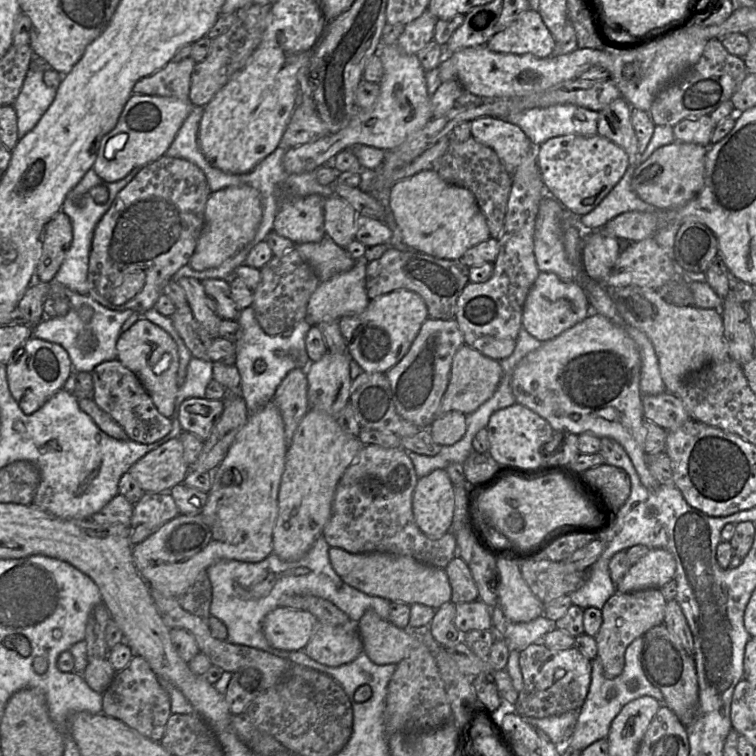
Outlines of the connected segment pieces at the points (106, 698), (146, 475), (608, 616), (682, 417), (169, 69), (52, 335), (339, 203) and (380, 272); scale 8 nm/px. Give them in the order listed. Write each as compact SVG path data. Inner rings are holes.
M134 656L127 667L115 674L102 697L102 713L106 716L122 721L153 741L159 742L164 736L167 721L172 714L170 696L144 658Z
M176 437L148 452L129 472L145 493L162 493L183 483L189 469L182 443Z
M649 588L630 593L612 595L601 609L602 625L595 641L598 648L597 656L600 658L604 674L613 679L623 672L625 664L625 651L636 638L642 637L650 628L664 623L666 599L660 588Z
M667 391L642 396L641 402L645 420L666 431L672 431L691 419L681 399Z
M190 56L177 62L171 60L160 70L138 80L133 93L189 100L195 65L196 62Z
M54 280L48 282L49 296L67 298L70 310L65 316L43 319L37 326L32 328L33 336L52 343L59 344L68 353L73 370L77 372L89 372L98 364L117 359L116 343L121 335L121 327L134 313L133 310L115 311L108 309L96 302L89 295L81 295L63 286ZM82 308L92 309L92 318L89 322L83 322L79 317Z
M332 194L324 201L325 236L346 248L355 239L357 212L350 203Z
M389 247L379 259L366 265L365 289L370 300L397 289L407 289L422 297L428 316L434 319L454 318L458 297L468 282L469 267L460 260L441 259L417 250Z

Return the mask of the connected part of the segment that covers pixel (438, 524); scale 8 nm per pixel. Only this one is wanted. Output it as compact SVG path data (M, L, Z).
M436 469L418 479L412 496L413 517L431 539L451 530L455 509L454 485L445 469Z

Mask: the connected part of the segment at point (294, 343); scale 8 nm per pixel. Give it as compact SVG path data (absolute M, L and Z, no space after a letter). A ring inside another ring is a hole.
M251 306L240 311L236 321L241 328L241 336L235 342L235 366L241 377L240 395L245 400L249 417L272 400L277 387L288 373L296 368L306 370L309 366L311 361L307 354L305 339L311 325L306 319L303 319L295 323L292 328L284 333L269 336L261 328ZM291 350L298 350L298 356L289 357L288 354ZM257 360L265 362L266 369L262 373L257 373L254 369Z

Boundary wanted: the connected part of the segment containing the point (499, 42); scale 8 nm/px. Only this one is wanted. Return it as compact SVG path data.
M531 8L506 29L493 35L486 47L496 53L547 58L553 54L556 41L544 24L540 13Z

